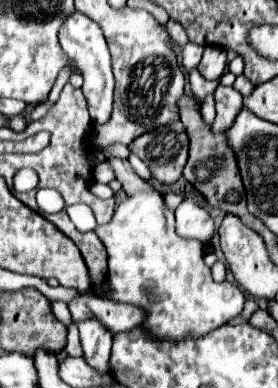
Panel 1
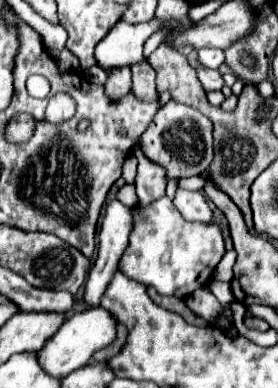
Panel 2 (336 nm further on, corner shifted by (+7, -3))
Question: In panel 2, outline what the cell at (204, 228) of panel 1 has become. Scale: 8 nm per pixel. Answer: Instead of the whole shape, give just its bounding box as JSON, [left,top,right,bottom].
[174,189,212,223]

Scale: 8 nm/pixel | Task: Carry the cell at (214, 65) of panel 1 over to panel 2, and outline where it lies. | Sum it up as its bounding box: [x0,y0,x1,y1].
[96,19,178,65]

